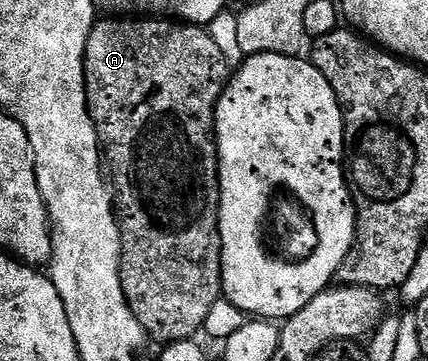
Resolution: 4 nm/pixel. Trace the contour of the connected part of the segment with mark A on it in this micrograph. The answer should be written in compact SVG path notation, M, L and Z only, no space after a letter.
M102 17L95 22L88 37L86 46L86 108L90 111L90 116L94 122L94 128L98 134L98 141L102 148L102 158L105 170L108 172L108 187L112 192L112 202L118 221L118 229L122 233L122 288L124 297L140 325L146 330L147 336L151 340L159 339L162 345L171 343L181 343L195 338L197 331L201 332L206 325L208 313L212 313L212 305L222 295L222 242L220 241L220 229L218 228L218 141L214 137L214 108L218 106L218 98L222 95L222 89L226 86L232 68L226 63L224 53L213 40L209 30L202 25L191 25L181 21L171 21L166 17Z

